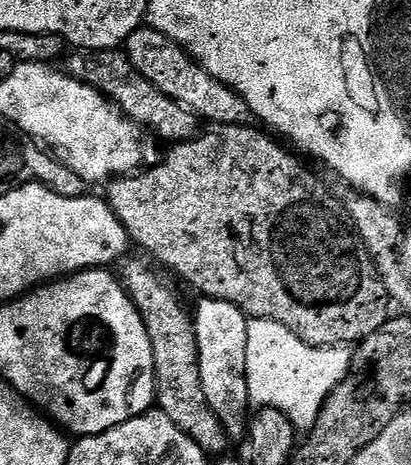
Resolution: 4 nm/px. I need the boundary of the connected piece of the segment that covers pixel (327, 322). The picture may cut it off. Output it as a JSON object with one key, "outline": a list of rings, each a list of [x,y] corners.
{"outline":[[[253,124],[244,126],[214,125],[209,128],[206,134],[205,131],[198,133],[197,137],[192,138],[190,142],[178,142],[170,145],[168,147],[169,155],[158,166],[151,167],[152,165],[150,165],[148,168],[138,170],[136,174],[112,179],[107,186],[107,189],[109,189],[109,195],[107,195],[109,206],[115,212],[117,219],[125,225],[125,229],[129,231],[130,239],[136,245],[138,242],[146,250],[144,253],[149,258],[158,258],[158,260],[153,260],[160,263],[166,271],[174,270],[185,281],[190,282],[198,290],[198,295],[215,300],[227,300],[240,308],[249,318],[275,320],[291,332],[295,332],[295,336],[299,336],[312,346],[348,347],[349,342],[360,344],[365,341],[367,336],[379,332],[379,328],[383,328],[383,324],[389,321],[391,317],[391,311],[389,311],[389,306],[391,310],[391,299],[389,293],[385,290],[383,280],[379,276],[363,240],[357,235],[355,224],[345,210],[344,201],[338,195],[336,198],[296,158],[298,155],[292,149],[289,149],[290,151],[284,150],[280,146],[282,143],[272,133],[266,132],[264,129],[261,130],[256,130]]]}

